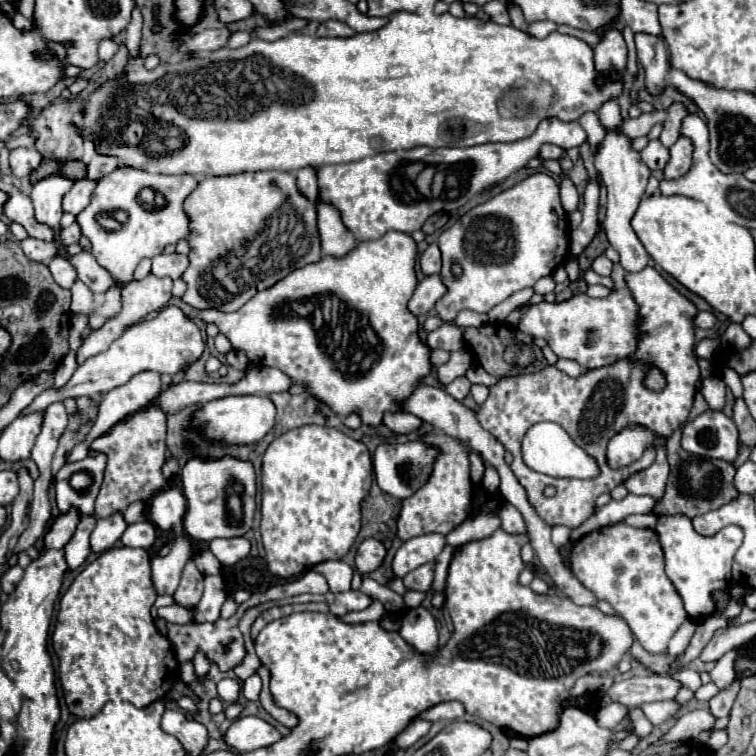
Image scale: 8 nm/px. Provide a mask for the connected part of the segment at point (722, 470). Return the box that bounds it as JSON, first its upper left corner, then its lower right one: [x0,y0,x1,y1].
[652,432,734,518]

